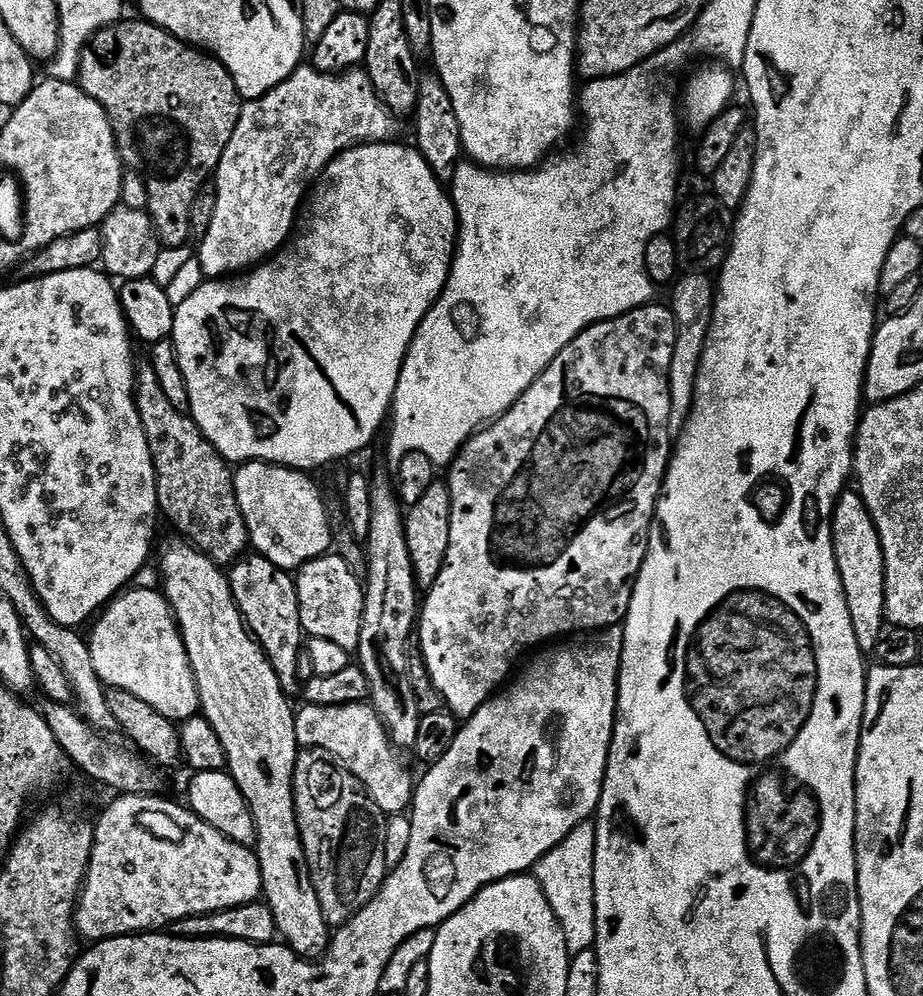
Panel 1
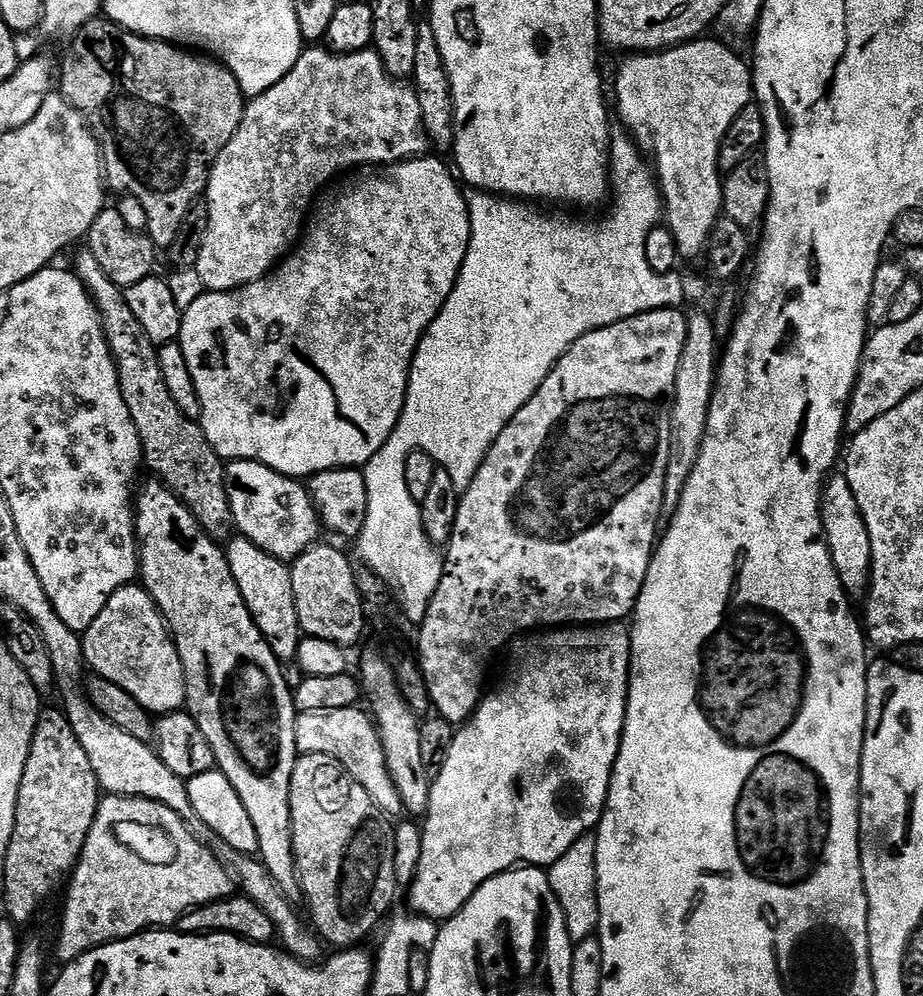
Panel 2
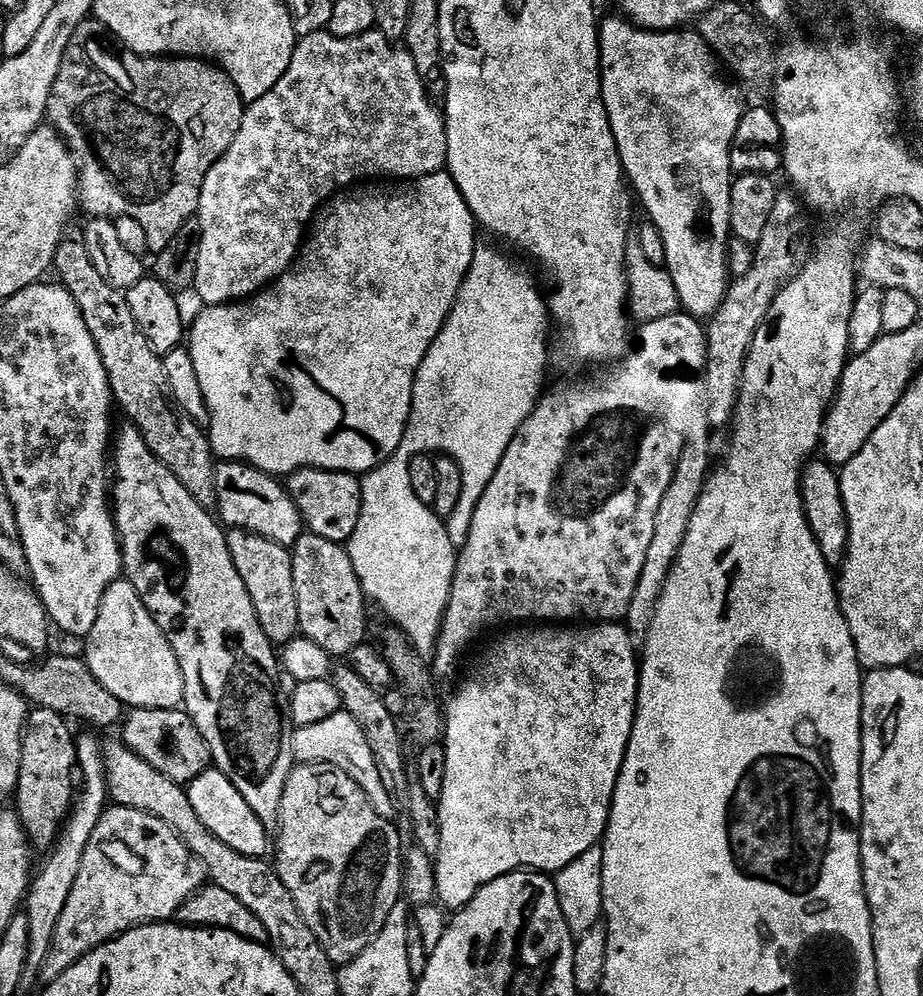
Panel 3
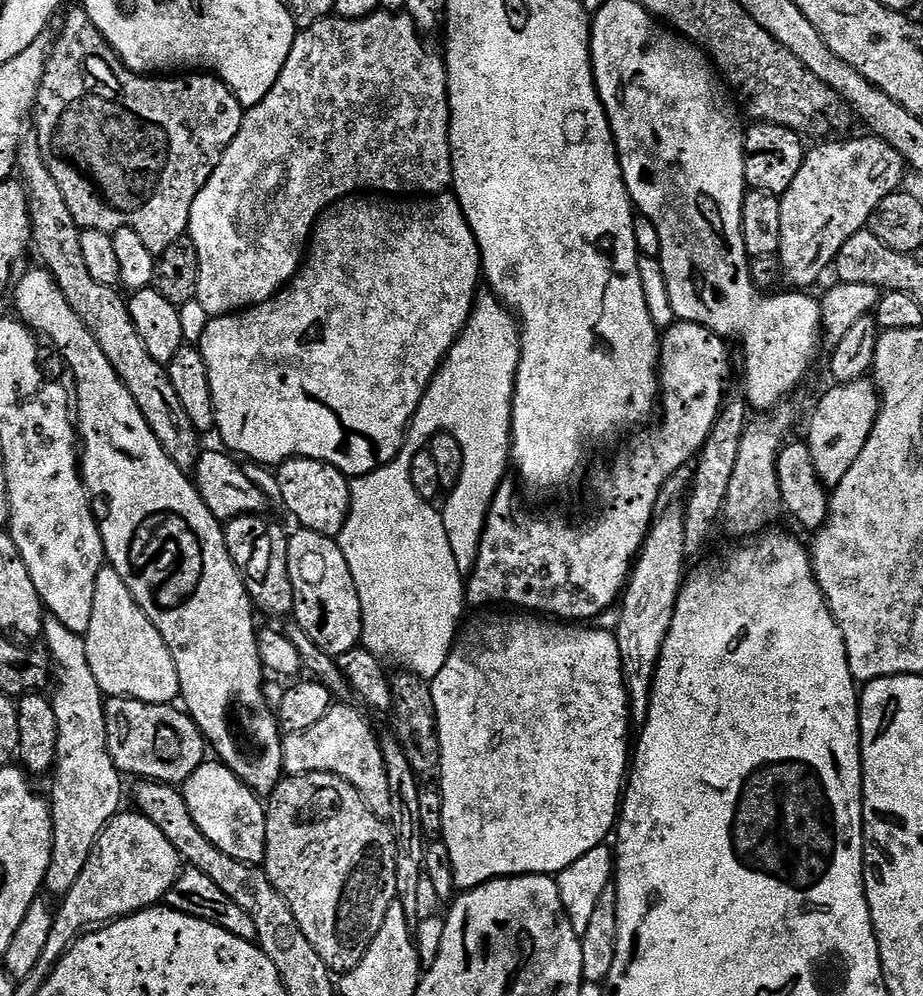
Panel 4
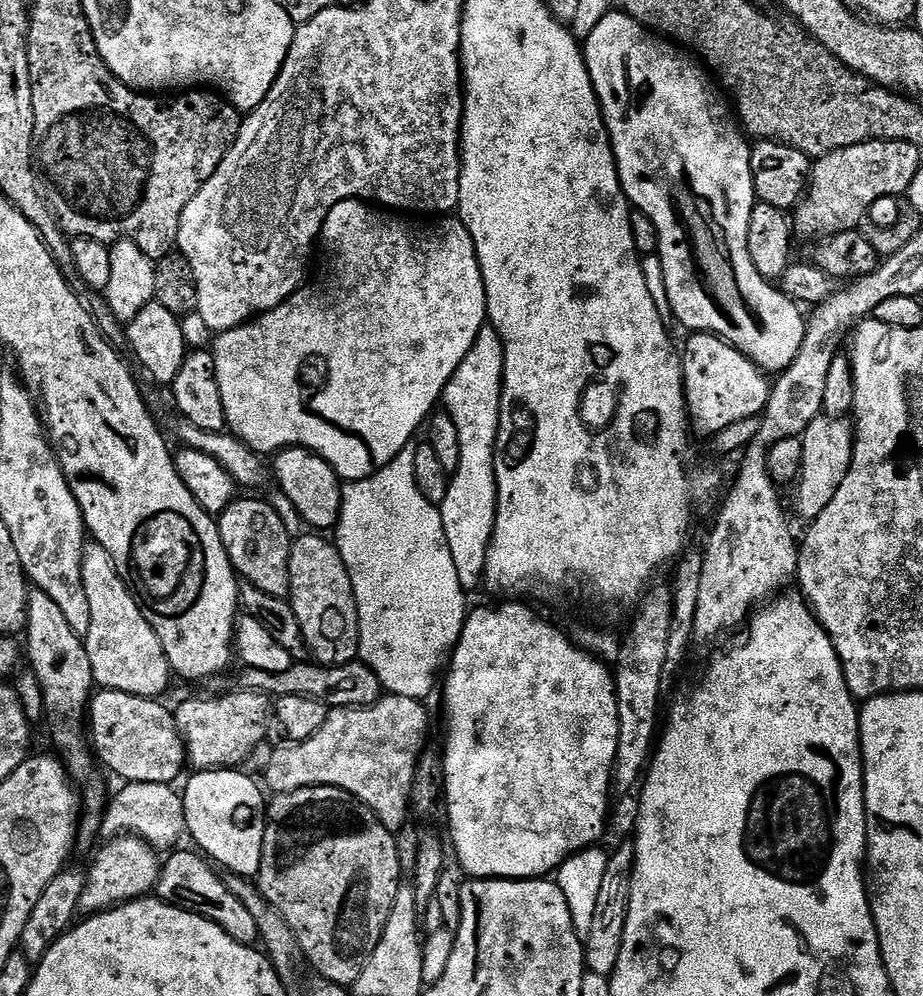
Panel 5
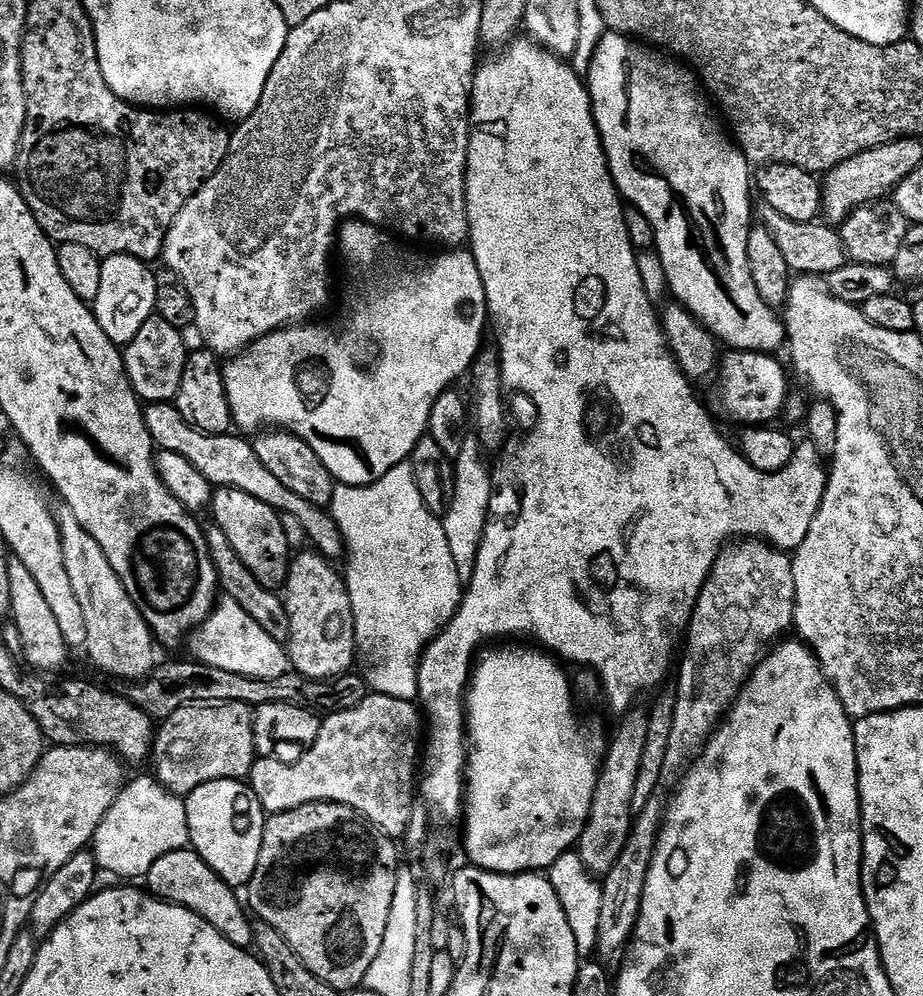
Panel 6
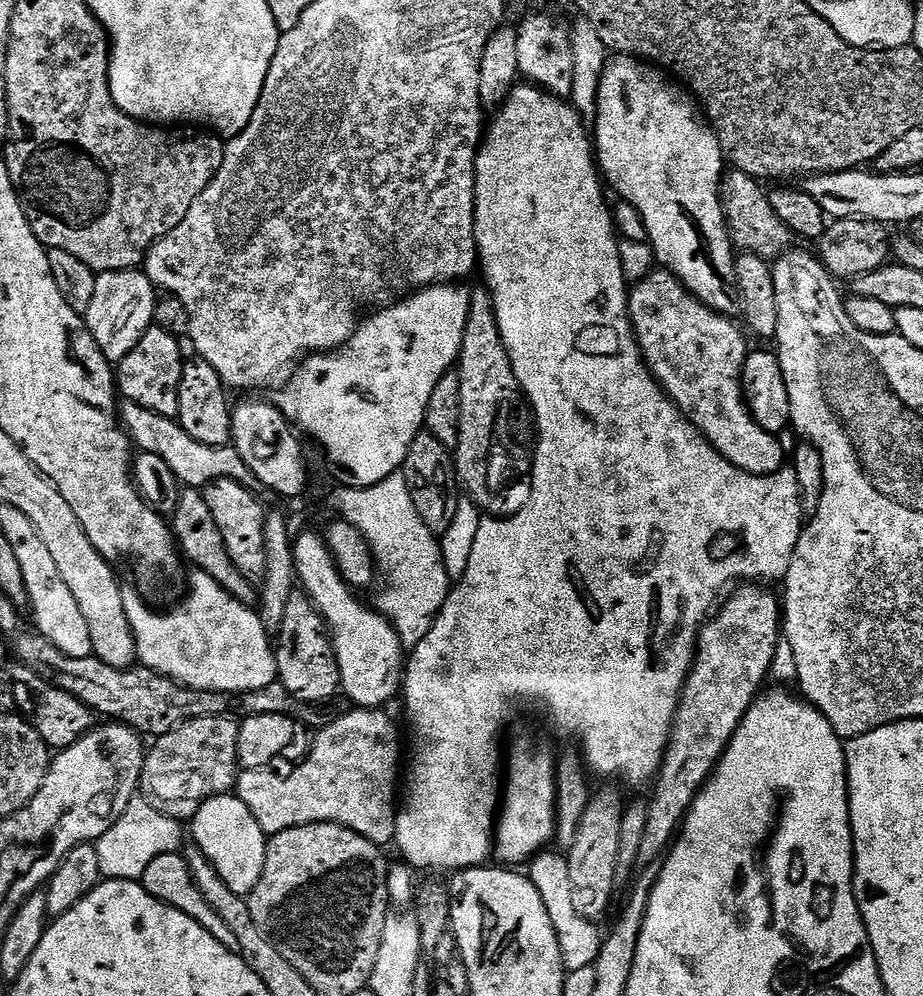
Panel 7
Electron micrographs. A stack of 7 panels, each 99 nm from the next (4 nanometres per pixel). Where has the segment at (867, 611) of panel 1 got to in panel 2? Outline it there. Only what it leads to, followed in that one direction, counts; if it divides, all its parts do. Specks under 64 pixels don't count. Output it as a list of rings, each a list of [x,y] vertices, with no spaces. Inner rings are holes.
[[[843,474],[829,475],[828,482],[824,486],[820,513],[824,527],[824,541],[828,544],[834,570],[838,570],[838,578],[845,592],[852,598],[863,597],[867,593],[868,583],[872,577],[870,530],[866,530],[866,518],[862,518],[862,510],[858,510],[858,498],[854,498],[854,490],[850,490],[850,482]]]

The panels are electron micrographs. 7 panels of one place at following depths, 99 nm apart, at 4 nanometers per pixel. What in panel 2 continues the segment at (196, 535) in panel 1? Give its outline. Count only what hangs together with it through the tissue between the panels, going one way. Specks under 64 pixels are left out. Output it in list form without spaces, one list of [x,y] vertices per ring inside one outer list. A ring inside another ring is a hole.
[[[86,246],[81,247],[76,256],[74,271],[86,286],[104,324],[104,333],[118,370],[118,382],[122,386],[122,398],[126,398],[126,410],[130,410],[130,418],[134,418],[134,426],[138,426],[147,471],[149,468],[159,483],[183,500],[208,536],[217,542],[231,540],[236,523],[224,481],[225,461],[210,446],[199,423],[174,406],[174,398],[170,398],[170,389],[162,378],[158,345],[146,338],[146,330],[142,330],[138,318],[134,318],[130,306],[126,306],[124,289],[110,282],[98,258],[94,258]]]

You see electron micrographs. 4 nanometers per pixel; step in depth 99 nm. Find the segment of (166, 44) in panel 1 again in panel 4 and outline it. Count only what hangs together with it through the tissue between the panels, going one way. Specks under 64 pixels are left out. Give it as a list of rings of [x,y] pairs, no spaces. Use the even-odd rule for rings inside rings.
[[[76,6],[76,9],[64,20],[64,29],[60,32],[60,37],[55,37],[52,50],[48,54],[46,70],[42,74],[40,89],[36,95],[36,107],[34,109],[34,124],[36,120],[36,140],[40,143],[38,155],[44,159],[54,182],[58,182],[58,190],[62,190],[62,198],[66,198],[66,206],[70,206],[70,214],[74,214],[74,222],[82,230],[102,230],[109,234],[129,228],[146,242],[146,250],[150,250],[152,255],[159,257],[178,238],[186,235],[188,223],[190,222],[190,210],[194,206],[194,198],[206,186],[210,174],[222,162],[230,142],[238,134],[238,130],[244,121],[245,108],[238,102],[238,98],[229,88],[220,81],[217,76],[211,74],[172,74],[167,78],[157,78],[152,74],[141,74],[131,72],[128,67],[118,58],[118,54],[102,38],[102,34],[90,22],[90,18],[85,14],[83,7]]]

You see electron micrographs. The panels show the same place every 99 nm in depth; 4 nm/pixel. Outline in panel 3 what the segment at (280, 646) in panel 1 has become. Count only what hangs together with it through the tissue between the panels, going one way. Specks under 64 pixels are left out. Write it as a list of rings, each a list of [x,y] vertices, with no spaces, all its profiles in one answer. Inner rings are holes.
[[[243,528],[231,529],[227,537],[230,558],[234,558],[234,566],[238,574],[242,574],[242,582],[246,582],[246,590],[250,594],[250,602],[254,602],[254,614],[258,614],[258,626],[262,626],[262,634],[266,634],[274,646],[283,646],[297,639],[301,631],[291,551],[278,542],[270,542],[270,538],[262,538]]]

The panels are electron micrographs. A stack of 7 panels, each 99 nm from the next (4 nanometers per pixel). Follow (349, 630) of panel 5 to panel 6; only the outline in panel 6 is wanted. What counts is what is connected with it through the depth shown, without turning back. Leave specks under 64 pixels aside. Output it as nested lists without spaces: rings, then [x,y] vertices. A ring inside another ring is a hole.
[[[315,550],[307,551],[297,556],[295,553],[288,566],[288,582],[282,596],[288,611],[286,651],[291,667],[299,676],[308,680],[334,680],[349,675],[358,657],[355,616],[345,577],[332,569],[333,561]]]

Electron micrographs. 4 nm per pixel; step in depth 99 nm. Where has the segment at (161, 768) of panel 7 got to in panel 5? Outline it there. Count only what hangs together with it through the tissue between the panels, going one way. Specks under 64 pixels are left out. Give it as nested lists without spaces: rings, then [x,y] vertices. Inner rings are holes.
[[[235,691],[213,700],[184,700],[174,708],[176,729],[184,741],[187,763],[193,769],[235,769],[260,743],[265,743],[272,715],[269,697],[262,692]]]

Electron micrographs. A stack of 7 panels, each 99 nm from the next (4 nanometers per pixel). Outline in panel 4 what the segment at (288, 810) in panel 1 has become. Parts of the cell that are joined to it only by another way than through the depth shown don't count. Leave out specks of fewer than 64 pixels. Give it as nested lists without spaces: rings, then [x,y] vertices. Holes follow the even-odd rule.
[[[43,266],[35,267],[32,269],[29,267],[15,281],[15,315],[23,320],[33,332],[37,334],[43,334],[45,332],[48,335],[49,342],[60,351],[61,358],[68,363],[68,368],[72,371],[72,380],[76,383],[76,392],[74,388],[74,416],[78,421],[78,440],[82,445],[80,474],[84,477],[85,488],[88,489],[93,497],[101,496],[102,499],[108,500],[108,513],[102,516],[100,520],[100,533],[102,534],[104,555],[107,563],[122,578],[122,582],[126,582],[126,590],[130,590],[134,602],[138,602],[138,606],[146,614],[146,618],[150,618],[150,622],[158,630],[158,634],[162,634],[162,642],[166,642],[166,646],[174,658],[174,666],[178,670],[178,682],[180,683],[179,699],[181,701],[184,700],[185,705],[183,704],[183,707],[186,709],[188,715],[191,716],[193,722],[200,728],[200,733],[202,733],[205,741],[210,745],[211,751],[213,748],[220,755],[217,756],[219,763],[225,764],[251,792],[256,793],[261,798],[267,798],[280,785],[281,779],[285,775],[285,733],[280,731],[280,721],[277,713],[273,709],[272,712],[268,709],[268,700],[264,697],[264,676],[266,677],[266,669],[264,663],[260,661],[260,637],[258,635],[258,627],[256,628],[256,620],[252,617],[254,605],[252,599],[248,597],[248,591],[244,585],[244,577],[240,575],[240,570],[237,568],[234,558],[230,558],[230,550],[226,546],[226,538],[224,537],[224,529],[221,521],[216,520],[214,514],[210,514],[206,502],[201,498],[200,491],[196,489],[195,483],[190,479],[189,473],[185,469],[179,468],[166,454],[166,450],[162,450],[158,438],[154,438],[154,430],[150,430],[146,418],[142,418],[142,410],[138,410],[138,402],[134,402],[134,394],[130,394],[130,390],[126,390],[122,378],[118,378],[114,366],[110,366],[110,358],[106,358],[106,354],[102,354],[102,346],[98,346],[94,334],[90,334],[90,330],[86,330],[82,318],[78,318],[78,314],[70,306],[70,302],[66,302],[62,290],[58,290],[56,279]]]

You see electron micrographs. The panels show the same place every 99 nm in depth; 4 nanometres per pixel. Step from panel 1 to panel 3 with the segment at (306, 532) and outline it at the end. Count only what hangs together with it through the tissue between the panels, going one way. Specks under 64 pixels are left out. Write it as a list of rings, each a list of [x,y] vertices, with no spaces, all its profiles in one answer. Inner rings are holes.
[[[243,462],[217,463],[215,511],[229,529],[243,528],[287,549],[291,549],[305,531],[304,519],[298,506],[294,506],[294,498],[290,498],[287,487],[277,477]]]

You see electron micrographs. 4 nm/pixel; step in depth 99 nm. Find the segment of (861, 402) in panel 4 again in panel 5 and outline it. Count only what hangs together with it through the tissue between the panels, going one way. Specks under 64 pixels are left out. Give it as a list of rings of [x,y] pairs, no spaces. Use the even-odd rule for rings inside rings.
[[[822,414],[808,424],[802,439],[804,457],[799,477],[794,484],[796,512],[804,522],[811,522],[818,514],[822,514],[822,510],[826,510],[826,506],[830,506],[830,498],[834,498],[838,486],[842,486],[842,478],[846,478],[846,470],[850,468],[852,461],[854,428],[847,419]]]

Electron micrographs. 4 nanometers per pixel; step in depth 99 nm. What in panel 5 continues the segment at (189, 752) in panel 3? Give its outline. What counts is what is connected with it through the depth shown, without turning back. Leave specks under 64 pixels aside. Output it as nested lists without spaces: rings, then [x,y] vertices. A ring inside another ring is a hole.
[[[105,688],[97,691],[93,695],[92,699],[88,701],[86,705],[86,724],[90,729],[90,744],[94,749],[94,756],[101,765],[105,764],[110,771],[116,776],[121,776],[121,781],[127,783],[160,783],[171,785],[174,780],[180,776],[180,771],[186,768],[186,753],[184,750],[184,741],[180,738],[180,731],[176,729],[176,717],[171,711],[168,712],[160,705],[161,701],[156,698],[149,698],[146,696],[135,696],[134,694],[126,694],[125,692],[119,692],[113,688]]]

